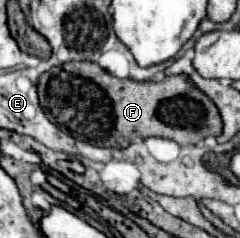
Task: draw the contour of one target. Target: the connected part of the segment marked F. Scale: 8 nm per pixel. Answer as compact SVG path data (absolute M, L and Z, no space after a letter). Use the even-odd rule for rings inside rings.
M70 61L60 67L50 69L44 73L38 81L38 95L42 109L46 111L46 117L60 127L60 131L66 131L74 135L76 139L88 141L96 147L128 147L134 139L146 139L146 137L166 137L174 139L180 145L194 145L202 141L208 135L220 135L222 133L222 117L218 107L210 97L206 97L188 75L170 75L164 81L132 81L132 79L118 79L112 77L108 71L104 71L98 63L92 61Z

